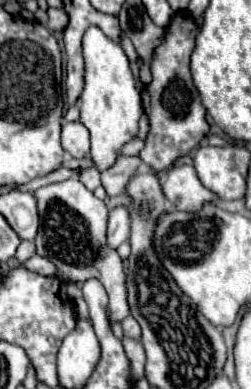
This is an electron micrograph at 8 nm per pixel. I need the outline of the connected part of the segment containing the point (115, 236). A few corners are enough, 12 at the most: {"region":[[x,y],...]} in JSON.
{"region":[[129,210],[109,214],[107,244],[117,248],[129,238]]}

